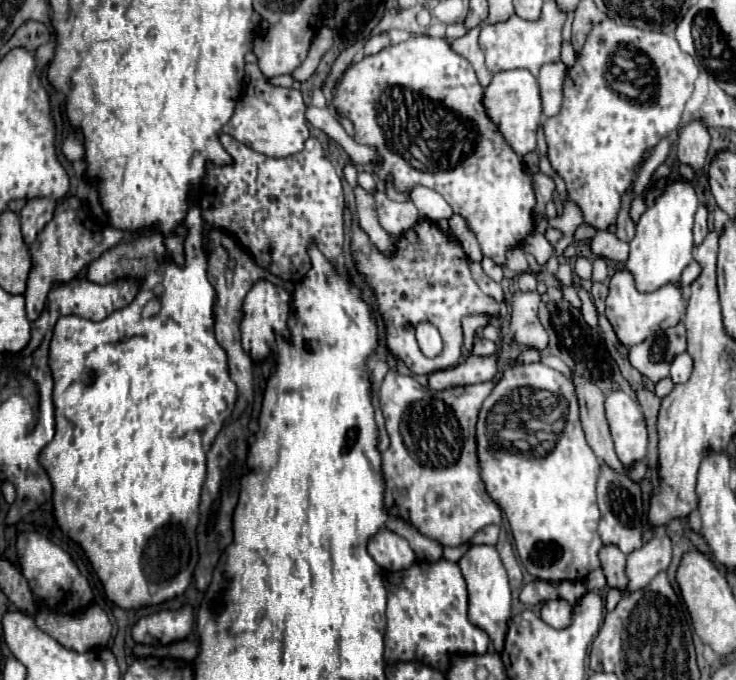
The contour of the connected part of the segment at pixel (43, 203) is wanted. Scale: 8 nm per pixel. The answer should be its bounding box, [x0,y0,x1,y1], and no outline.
[21,198,55,246]

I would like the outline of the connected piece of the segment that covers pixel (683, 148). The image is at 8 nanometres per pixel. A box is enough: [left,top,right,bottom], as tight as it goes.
[677,120,711,172]

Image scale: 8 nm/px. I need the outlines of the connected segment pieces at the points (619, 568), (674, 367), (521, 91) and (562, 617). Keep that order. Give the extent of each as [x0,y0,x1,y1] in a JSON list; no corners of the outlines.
[[599,544,627,592],[671,352,693,384],[483,70,543,156],[541,600,573,628]]

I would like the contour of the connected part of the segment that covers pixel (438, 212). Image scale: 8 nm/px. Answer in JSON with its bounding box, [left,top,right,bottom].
[409,186,453,218]

